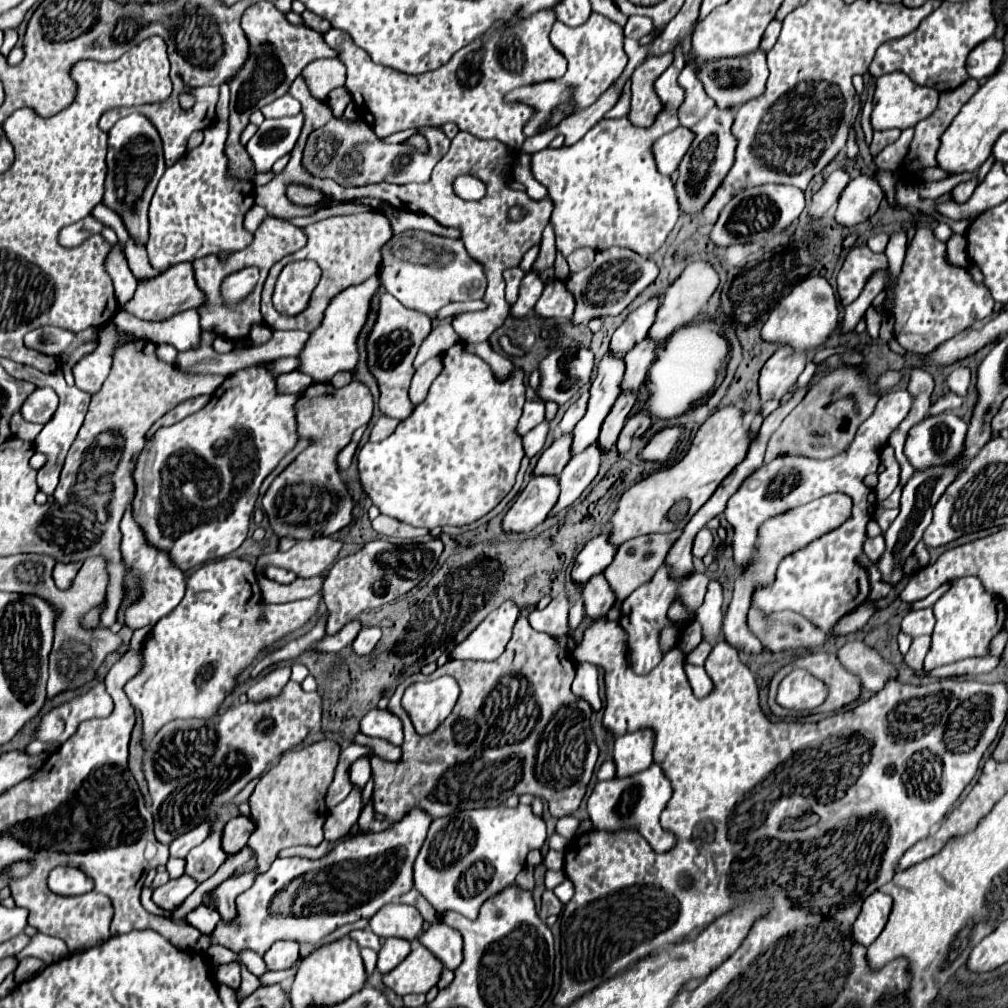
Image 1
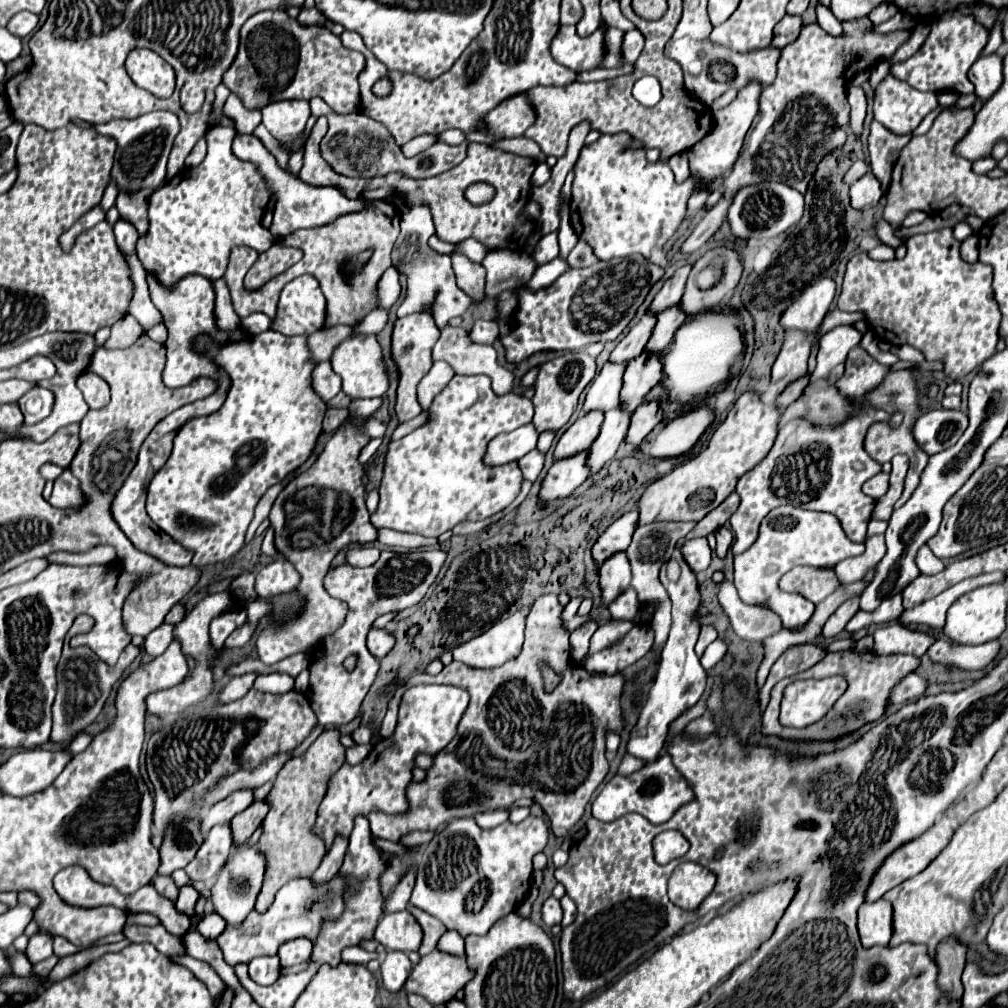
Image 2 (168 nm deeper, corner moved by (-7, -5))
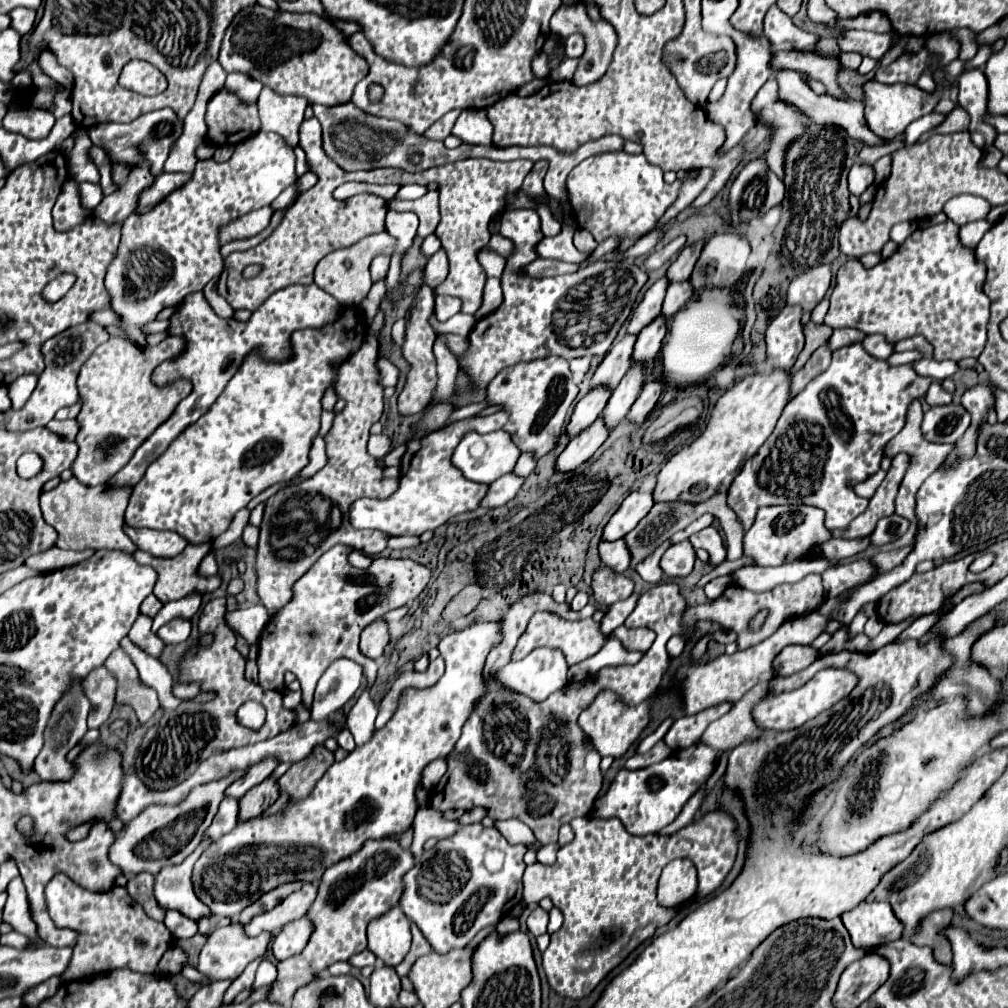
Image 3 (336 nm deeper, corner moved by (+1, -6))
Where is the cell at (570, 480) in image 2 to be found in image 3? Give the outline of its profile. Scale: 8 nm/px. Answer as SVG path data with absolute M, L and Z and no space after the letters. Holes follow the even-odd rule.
M598 417L586 431L570 439L566 449L558 455L554 471L572 473L576 467L586 463L594 455L594 451L606 441L606 437L608 437L608 429L604 427L602 417Z

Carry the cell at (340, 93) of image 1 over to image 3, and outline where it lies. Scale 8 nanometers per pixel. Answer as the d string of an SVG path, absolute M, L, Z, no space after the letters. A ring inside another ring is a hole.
M250 5L234 17L222 39L218 63L226 73L244 73L274 93L298 95L310 105L350 101L356 83L368 73L366 61L348 47L346 37L326 17L272 11L260 5Z

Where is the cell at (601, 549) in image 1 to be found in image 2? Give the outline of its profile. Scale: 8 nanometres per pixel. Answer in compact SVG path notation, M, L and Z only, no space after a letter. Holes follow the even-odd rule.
M638 508L628 510L612 526L608 526L592 548L592 558L596 560L596 564L602 564L608 556L612 556L612 552L626 550L636 526L638 526Z

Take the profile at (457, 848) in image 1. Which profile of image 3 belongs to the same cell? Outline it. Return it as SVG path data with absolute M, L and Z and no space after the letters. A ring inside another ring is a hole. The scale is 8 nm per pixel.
M482 823L466 825L452 837L440 839L436 847L422 853L422 857L414 863L414 867L404 875L404 897L400 897L400 907L424 933L428 943L438 953L448 953L452 949L462 949L476 937L478 931L486 927L494 927L512 907L522 901L522 873L526 845L512 845L496 827L484 827ZM490 849L500 849L504 853L504 865L500 871L488 871L484 865L484 857Z

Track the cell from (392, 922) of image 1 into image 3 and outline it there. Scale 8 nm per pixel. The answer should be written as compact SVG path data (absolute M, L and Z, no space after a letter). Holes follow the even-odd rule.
M396 905L384 917L376 917L368 925L368 949L384 963L384 965L398 965L406 957L410 949L412 933L410 921L404 917L402 909Z

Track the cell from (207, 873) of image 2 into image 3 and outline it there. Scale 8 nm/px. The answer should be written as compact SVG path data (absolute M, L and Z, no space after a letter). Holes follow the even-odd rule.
M224 799L220 803L220 809L212 821L212 825L208 827L208 833L204 837L218 841L222 835L230 833L236 827L236 815L238 815L238 801L236 799Z

